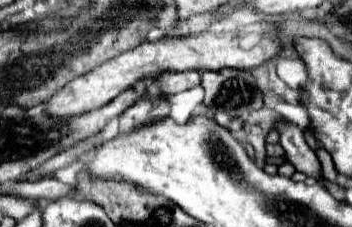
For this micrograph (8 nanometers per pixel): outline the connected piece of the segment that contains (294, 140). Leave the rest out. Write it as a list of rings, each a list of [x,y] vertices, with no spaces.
[[[289,121],[277,123],[275,127],[281,133],[281,141],[279,143],[285,149],[287,161],[293,163],[297,171],[301,171],[307,177],[323,183],[325,177],[323,177],[323,171],[321,171],[321,163],[319,163],[315,151],[305,143],[303,131],[295,123],[289,123]]]

